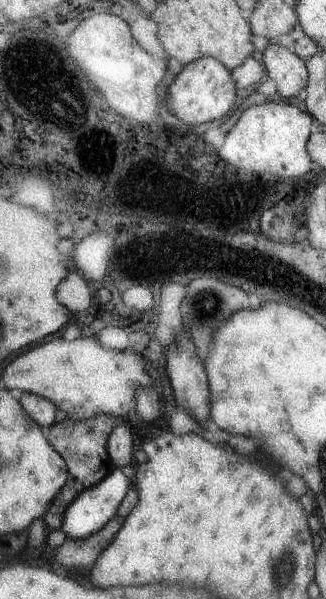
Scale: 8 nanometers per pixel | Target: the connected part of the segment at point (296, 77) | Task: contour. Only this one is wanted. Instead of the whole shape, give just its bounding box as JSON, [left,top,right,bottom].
[261,44,306,98]

